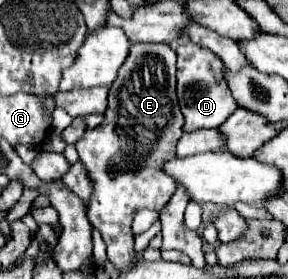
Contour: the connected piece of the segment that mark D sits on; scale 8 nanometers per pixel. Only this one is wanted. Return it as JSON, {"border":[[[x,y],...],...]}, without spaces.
{"border":[[[184,43],[176,49],[178,53],[178,101],[184,115],[184,131],[198,131],[198,129],[210,129],[218,127],[230,113],[234,113],[234,97],[222,81],[224,65],[218,63],[218,57],[214,53],[206,53],[206,49],[198,49],[198,45]]]}

